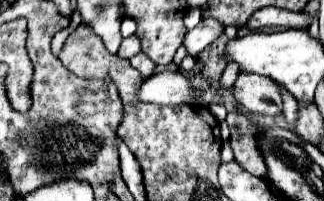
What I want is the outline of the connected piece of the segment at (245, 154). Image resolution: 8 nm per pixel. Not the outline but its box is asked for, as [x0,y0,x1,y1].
[226,111,268,179]

